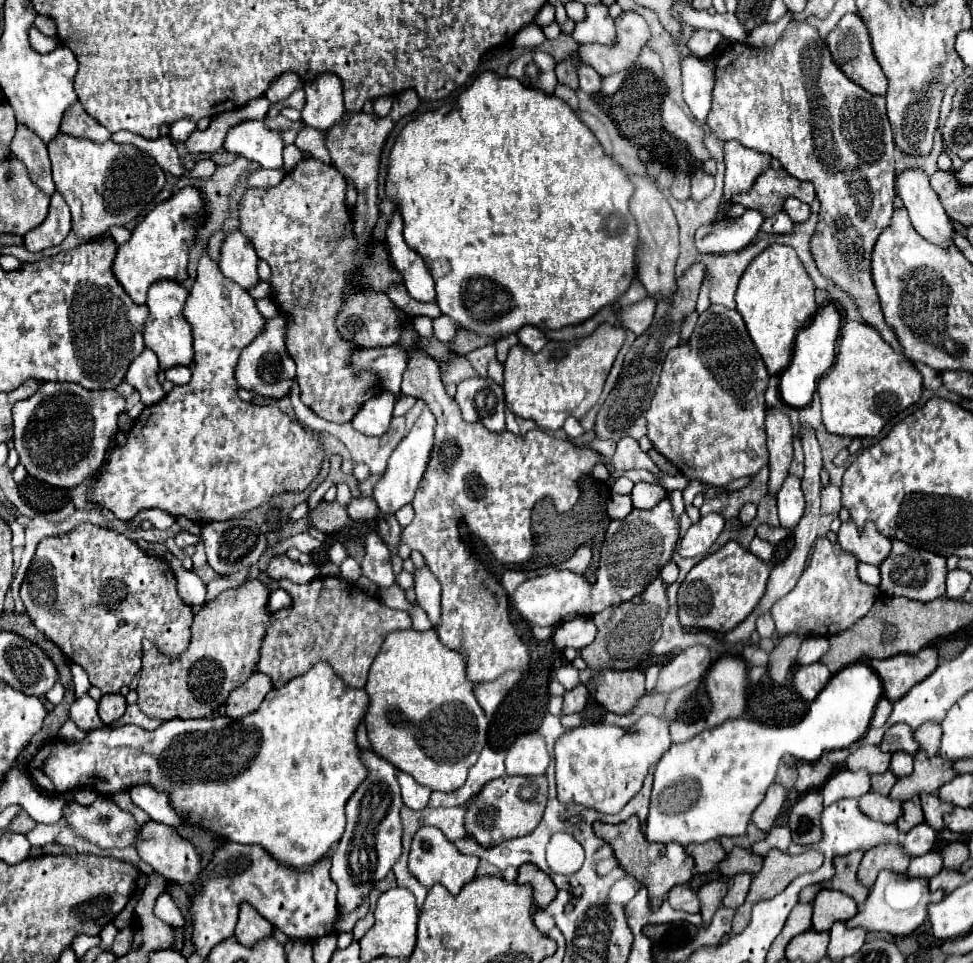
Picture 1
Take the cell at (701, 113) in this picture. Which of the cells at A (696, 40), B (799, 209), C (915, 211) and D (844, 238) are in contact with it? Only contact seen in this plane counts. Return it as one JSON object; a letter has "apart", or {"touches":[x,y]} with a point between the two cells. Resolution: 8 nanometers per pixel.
{"A":{"touches":[699,57]},"B":"apart","C":"apart","D":{"touches":[712,91]}}

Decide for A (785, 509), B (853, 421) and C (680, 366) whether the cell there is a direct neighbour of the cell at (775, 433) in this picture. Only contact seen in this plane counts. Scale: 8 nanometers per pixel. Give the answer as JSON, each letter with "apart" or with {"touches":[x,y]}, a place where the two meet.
{"A":{"touches":[781,484]},"B":"apart","C":{"touches":[766,436]}}

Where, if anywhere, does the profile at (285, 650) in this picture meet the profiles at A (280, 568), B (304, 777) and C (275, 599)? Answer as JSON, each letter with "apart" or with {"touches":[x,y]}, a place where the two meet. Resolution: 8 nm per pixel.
{"A":{"touches":[298,583]},"B":{"touches":[333,670]},"C":{"touches":[287,605]}}

